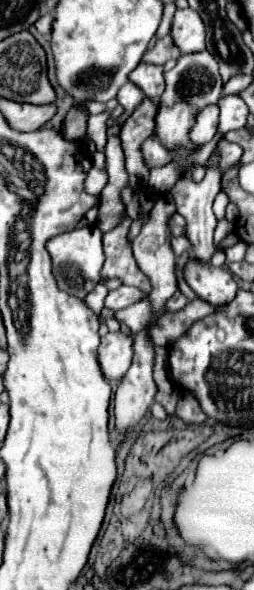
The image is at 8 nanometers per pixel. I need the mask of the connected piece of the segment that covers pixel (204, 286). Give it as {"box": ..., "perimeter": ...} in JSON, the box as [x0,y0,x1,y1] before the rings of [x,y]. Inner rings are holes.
{"box":[182,256,238,306],"perimeter":[[[190,256],[182,274],[186,284],[196,292],[196,296],[214,306],[224,306],[232,302],[236,296],[238,286],[232,274],[226,272],[224,268],[216,268],[212,264],[200,264],[200,260]]]}

